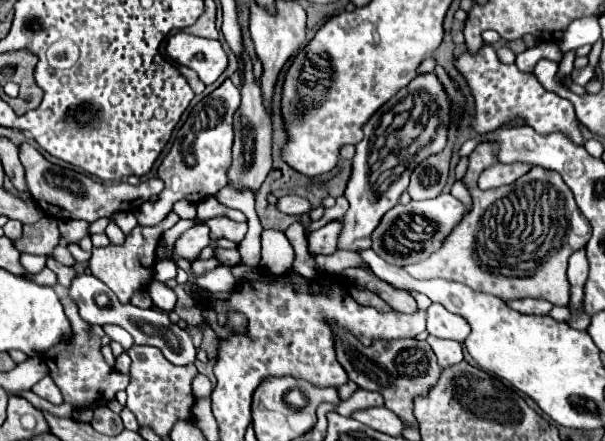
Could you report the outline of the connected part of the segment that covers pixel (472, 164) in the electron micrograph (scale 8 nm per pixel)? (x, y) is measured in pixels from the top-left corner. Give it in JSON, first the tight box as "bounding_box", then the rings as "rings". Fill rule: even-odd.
{"bounding_box":[405,143,589,305],"rings":[[[479,143],[475,151],[469,155],[469,169],[463,177],[467,183],[471,197],[473,197],[473,209],[463,217],[463,221],[451,231],[451,235],[445,239],[445,245],[435,251],[429,259],[405,267],[405,271],[415,279],[447,279],[457,281],[463,285],[469,285],[473,291],[495,295],[503,301],[513,299],[547,299],[553,305],[567,305],[569,303],[569,279],[567,279],[567,261],[571,253],[581,249],[581,245],[587,245],[589,241],[589,221],[585,221],[585,215],[581,209],[577,209],[577,203],[573,199],[573,191],[565,185],[563,177],[555,171],[543,169],[543,167],[531,167],[525,177],[519,177],[513,185],[503,185],[497,189],[481,191],[477,185],[477,177],[497,161],[497,145],[493,143]]]}

